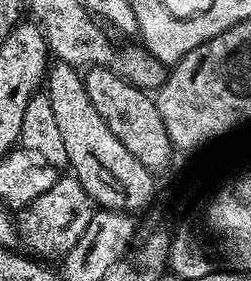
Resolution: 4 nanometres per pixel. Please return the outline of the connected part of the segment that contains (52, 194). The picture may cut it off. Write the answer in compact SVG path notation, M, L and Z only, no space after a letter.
M60 177L53 185L53 189L45 189L45 193L41 193L41 197L37 197L37 201L33 201L30 205L22 208L17 215L17 239L20 244L24 243L28 247L26 250L32 256L38 257L43 261L51 261L47 259L58 260L60 257L69 253L69 249L73 249L73 245L77 245L77 241L81 241L81 233L85 233L85 229L89 225L93 214L93 202L89 193L82 188L81 184L74 177Z

